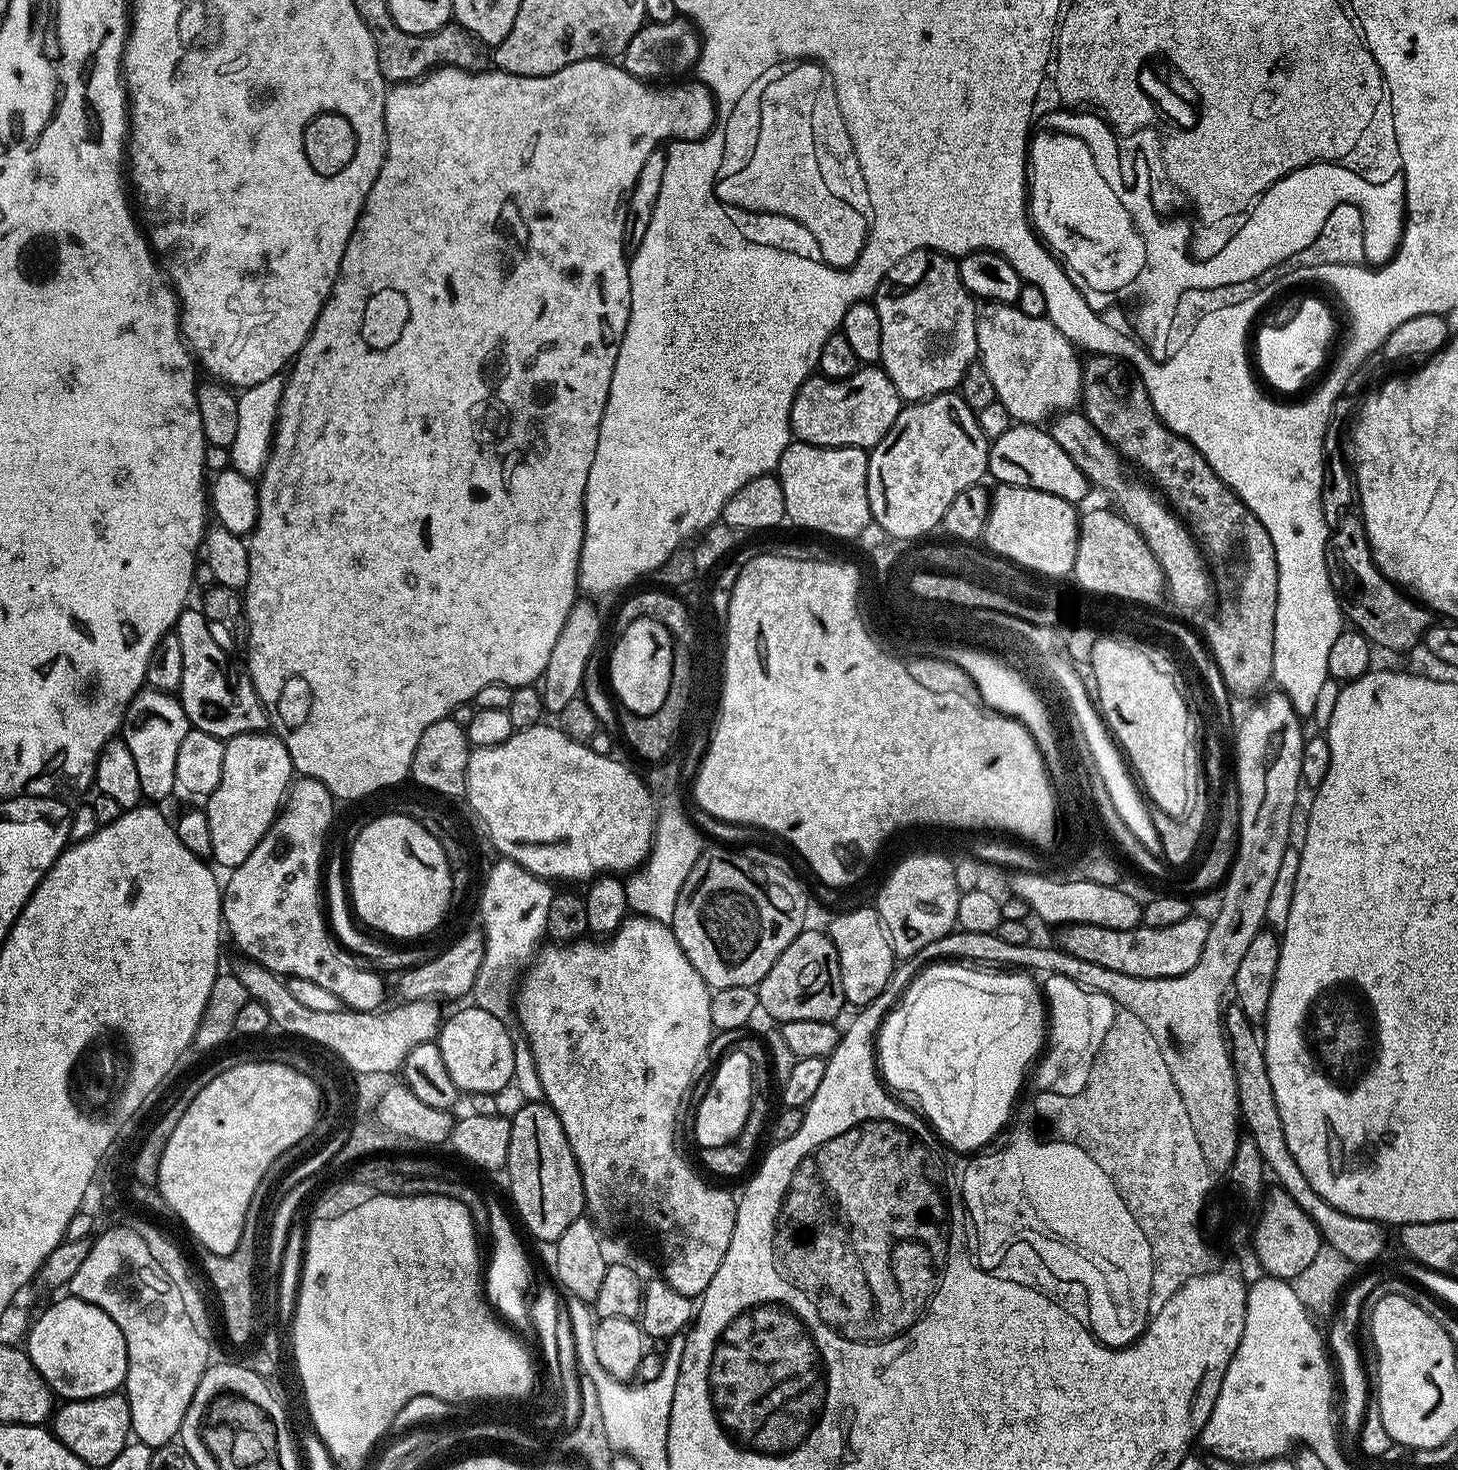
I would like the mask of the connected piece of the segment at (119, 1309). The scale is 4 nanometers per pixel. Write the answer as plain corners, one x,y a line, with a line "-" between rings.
108,1226
93,1239
90,1254
86,1254
78,1274
70,1278
67,1286
71,1295
110,1314
110,1318
114,1318
122,1330
122,1338
126,1338
126,1350
132,1357
128,1361
128,1376
123,1382
130,1406
132,1436
153,1450
161,1448
163,1444
173,1443
179,1437
186,1410
190,1410
190,1402
194,1398
194,1390
198,1390
198,1382
202,1382
204,1372
210,1366
209,1341
200,1338
193,1329
193,1323
182,1306
181,1295
164,1273
164,1267
163,1263
154,1260
149,1249
132,1232
114,1232

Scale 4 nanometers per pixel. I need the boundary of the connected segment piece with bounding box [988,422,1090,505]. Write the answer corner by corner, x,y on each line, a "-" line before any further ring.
1013,423
1012,429
1002,434
997,440
991,441
988,449
988,472
996,479
996,482
1006,482
1010,486
1022,486
1023,488
1041,488
1046,494
1054,494
1066,502
1074,505
1081,503
1080,499
1087,498
1090,485
1087,478
1070,462
1066,450
1054,442
1051,431
1041,430
1034,424

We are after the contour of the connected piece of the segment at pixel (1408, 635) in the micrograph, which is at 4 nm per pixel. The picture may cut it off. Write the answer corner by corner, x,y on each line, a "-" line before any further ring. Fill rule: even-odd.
1345,514
1339,524
1331,529
1324,549
1326,570
1330,574
1336,597
1340,600
1340,611
1355,631
1363,632
1364,637
1371,640
1377,649
1412,648
1421,643
1424,633
1430,627
1429,609
1421,606
1415,599
1407,600
1403,596
1405,593
1381,574
1372,558
1368,537
1364,535
1364,522
1359,515

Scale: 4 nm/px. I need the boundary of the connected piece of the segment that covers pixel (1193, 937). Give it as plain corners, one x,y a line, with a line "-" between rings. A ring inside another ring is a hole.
1190,914
1174,926
1161,928
1131,928
1110,930
1093,924
1065,924
1059,929
1059,951
1071,959
1082,958
1094,962
1094,966
1106,966
1106,970
1118,970
1118,974
1130,974
1134,978
1174,978
1194,970
1206,943
1209,921

